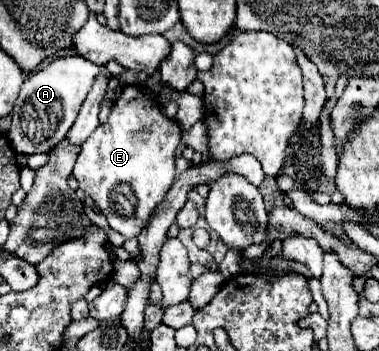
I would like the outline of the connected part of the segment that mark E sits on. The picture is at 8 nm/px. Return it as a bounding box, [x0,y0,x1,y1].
[74,94,182,238]

